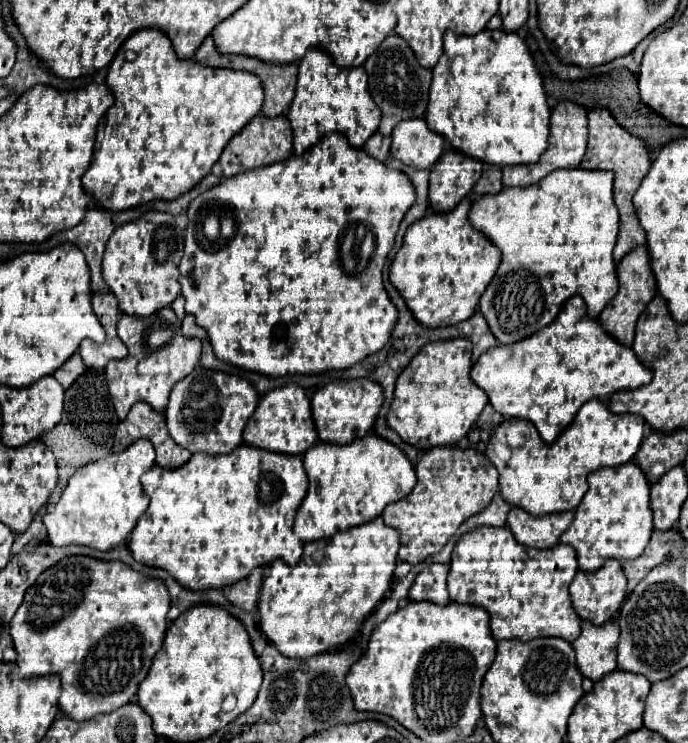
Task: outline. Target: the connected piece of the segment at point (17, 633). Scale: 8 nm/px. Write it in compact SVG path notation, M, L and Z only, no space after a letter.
M66 557L38 577L38 581L26 591L22 605L18 607L16 615L10 621L10 637L14 641L14 649L16 649L16 655L18 655L16 665L20 667L22 677L26 677L26 679L42 677L42 675L58 675L60 681L62 681L62 695L58 699L58 707L70 719L88 721L98 713L112 713L112 711L120 709L122 705L126 705L134 699L140 681L148 675L150 665L152 665L152 657L156 655L156 651L160 649L160 645L164 641L168 609L170 609L170 597L168 597L168 589L164 589L162 581L148 579L148 577L140 575L138 571L130 569L128 565L124 565L120 561L98 561L98 559L90 559L90 557Z

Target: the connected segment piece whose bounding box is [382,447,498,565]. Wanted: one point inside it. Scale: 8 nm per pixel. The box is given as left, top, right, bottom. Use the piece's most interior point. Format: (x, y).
(453, 485)

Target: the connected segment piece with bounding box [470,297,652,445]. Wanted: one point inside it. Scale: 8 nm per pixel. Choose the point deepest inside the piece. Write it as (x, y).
(546, 379)

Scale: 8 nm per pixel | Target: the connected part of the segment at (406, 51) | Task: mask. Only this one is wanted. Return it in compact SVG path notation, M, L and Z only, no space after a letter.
M398 35L386 37L380 49L376 49L372 57L368 57L364 69L368 73L368 91L382 111L382 123L378 129L382 135L390 135L394 125L404 119L418 119L424 115L424 109L428 105L432 71L418 65L412 49L406 45L404 39L400 39Z

